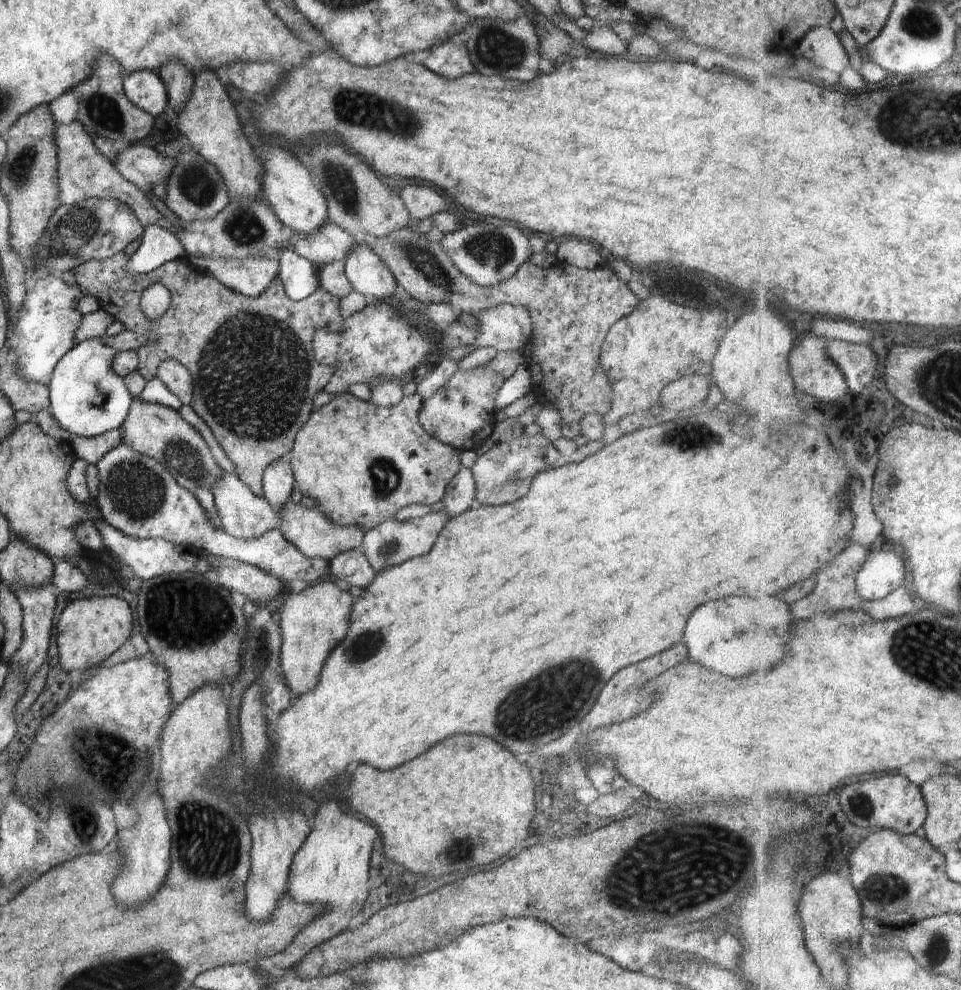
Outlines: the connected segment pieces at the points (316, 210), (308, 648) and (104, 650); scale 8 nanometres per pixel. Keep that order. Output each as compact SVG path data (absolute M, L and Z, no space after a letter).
M262 146L264 152L263 179L261 182L264 202L270 206L271 211L285 224L290 226L294 233L307 235L319 229L324 223L330 223L325 196L312 182L307 168L304 168L288 150L280 146Z
M332 577L320 580L313 585L298 585L291 594L286 594L277 604L281 611L281 667L283 680L288 685L291 692L291 698L295 699L312 692L314 686L318 684L318 674L326 662L326 656L346 638L348 624L350 624L350 612L353 605L350 593L341 590Z
M92 597L69 602L58 622L57 646L62 670L89 672L89 668L102 666L102 662L131 639L135 623L133 610L124 598Z

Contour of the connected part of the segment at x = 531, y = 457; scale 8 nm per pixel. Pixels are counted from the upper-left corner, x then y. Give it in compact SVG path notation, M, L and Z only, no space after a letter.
M522 434L519 437L510 439L508 442L495 443L485 454L478 455L470 468L476 485L475 498L477 498L480 504L494 504L494 506L496 504L500 506L500 504L514 502L514 500L518 500L518 498L522 498L522 496L528 494L530 485L538 473L552 469L552 464L556 460L560 461L562 456L562 453L552 445L552 441L543 434Z

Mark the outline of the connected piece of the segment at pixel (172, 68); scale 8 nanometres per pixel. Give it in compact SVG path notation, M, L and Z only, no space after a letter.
M170 61L158 72L167 90L167 104L174 113L180 113L183 106L189 101L194 74L187 71L178 61Z

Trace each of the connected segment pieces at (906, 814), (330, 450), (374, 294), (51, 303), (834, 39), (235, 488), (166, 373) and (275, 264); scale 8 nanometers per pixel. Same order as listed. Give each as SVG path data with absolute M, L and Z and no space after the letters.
M902 774L884 776L884 778L872 778L868 782L856 782L848 784L846 792L842 790L842 808L844 814L851 822L862 828L892 829L905 835L913 835L924 827L929 817L927 805L922 787L908 780Z
M350 392L334 395L332 400L322 408L315 409L310 415L308 422L298 431L293 449L291 450L288 461L294 473L295 484L300 488L303 496L308 496L310 500L314 500L317 509L327 518L330 519L335 525L349 527L358 527L363 533L372 530L375 526L382 524L388 519L394 519L397 512L408 505L431 505L444 498L446 494L446 487L450 481L456 476L456 473L461 469L461 449L455 449L448 446L446 443L436 440L431 437L422 428L419 423L419 414L423 405L423 398L415 394L410 397L403 396L399 403L393 407L379 407L373 402L365 403L357 399Z
M364 242L354 245L346 255L345 275L352 288L369 299L386 301L398 286L394 275Z
M48 275L28 287L23 307L15 321L12 348L17 352L17 373L23 379L30 379L46 385L50 382L59 358L74 345L83 314L76 309L85 294L78 283L69 285L62 279Z
M814 27L798 42L798 54L814 61L818 66L828 68L839 75L851 66L848 47L841 36L831 27Z
M223 472L211 486L214 504L219 516L221 528L237 539L259 537L269 530L280 528L275 510L262 496L256 496L234 473Z
M166 358L158 366L156 378L175 394L182 404L191 404L194 394L193 380L190 371L178 360Z
M256 255L243 259L190 257L187 261L224 286L247 297L258 296L278 277L279 260Z

